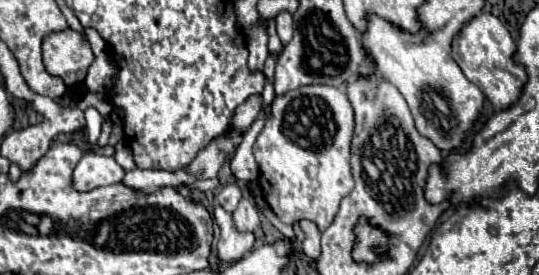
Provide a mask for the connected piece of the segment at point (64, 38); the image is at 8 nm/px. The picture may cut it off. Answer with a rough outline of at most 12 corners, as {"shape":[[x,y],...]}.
{"shape":[[70,28],[42,42],[46,70],[72,94],[94,60],[90,44]]}

